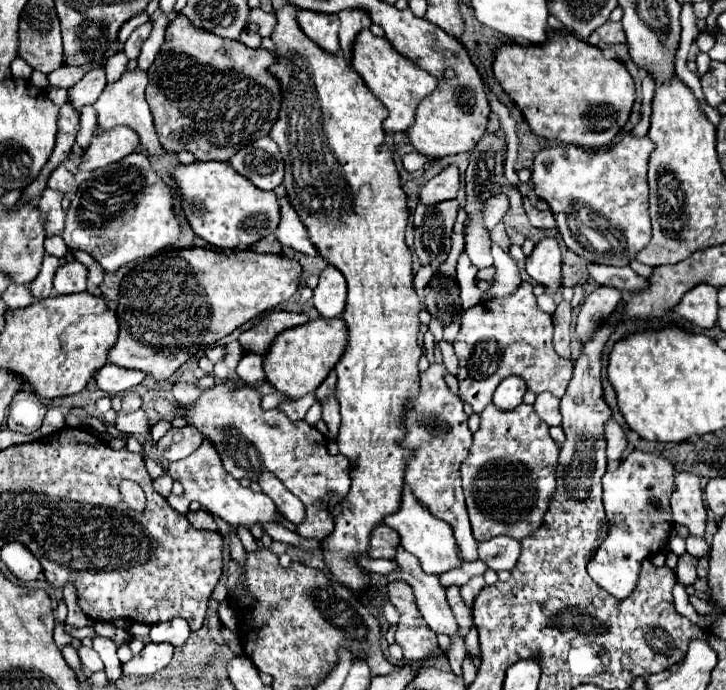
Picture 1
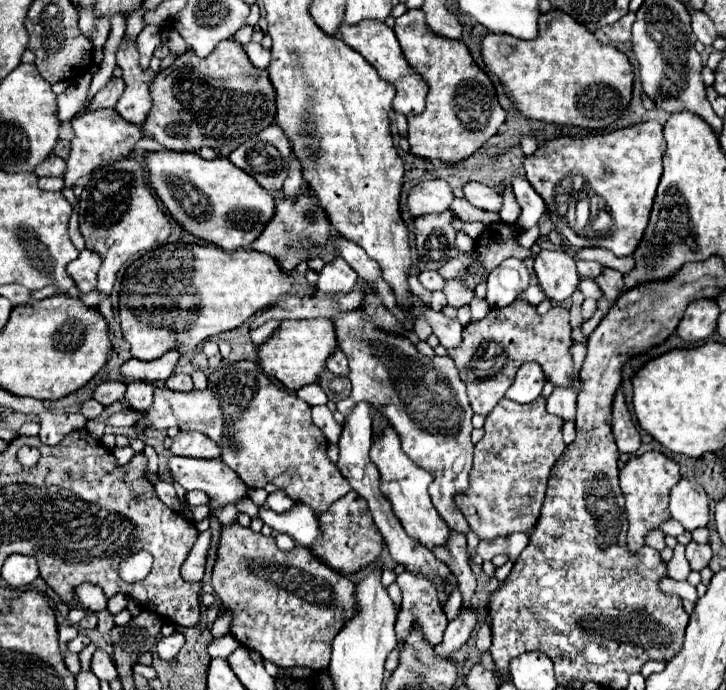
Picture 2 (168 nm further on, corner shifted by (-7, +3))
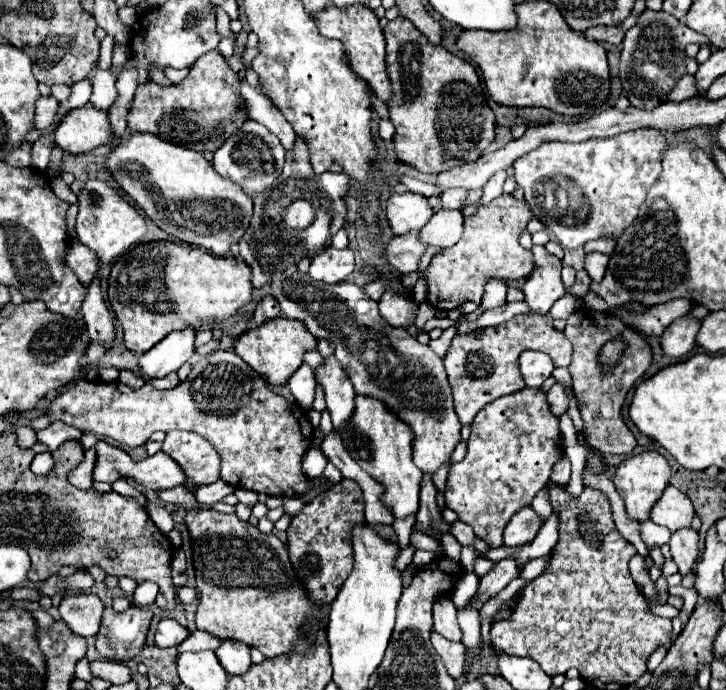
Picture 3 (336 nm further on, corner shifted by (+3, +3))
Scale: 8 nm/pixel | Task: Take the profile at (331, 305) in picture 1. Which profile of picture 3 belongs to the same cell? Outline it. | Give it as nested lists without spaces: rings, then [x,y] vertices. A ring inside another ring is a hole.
[[[324,248],[316,258],[312,258],[310,264],[310,276],[312,280],[320,280],[326,284],[338,284],[344,282],[354,270],[354,252],[350,248],[334,250]]]

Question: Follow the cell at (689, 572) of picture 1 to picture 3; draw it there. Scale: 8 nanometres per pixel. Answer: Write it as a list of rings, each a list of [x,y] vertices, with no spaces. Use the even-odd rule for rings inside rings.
[[[682,528],[676,530],[668,542],[670,546],[670,554],[674,558],[674,562],[680,568],[680,574],[688,574],[694,570],[694,564],[700,556],[700,548],[698,548],[698,532],[692,528]]]

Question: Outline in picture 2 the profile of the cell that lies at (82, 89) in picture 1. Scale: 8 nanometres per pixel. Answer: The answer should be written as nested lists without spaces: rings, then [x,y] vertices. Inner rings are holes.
[[[90,74],[80,76],[76,88],[68,86],[62,94],[56,96],[56,104],[58,104],[58,120],[60,120],[60,122],[72,120],[76,114],[82,112],[82,106],[84,106],[84,100],[86,100],[88,86],[90,86]]]

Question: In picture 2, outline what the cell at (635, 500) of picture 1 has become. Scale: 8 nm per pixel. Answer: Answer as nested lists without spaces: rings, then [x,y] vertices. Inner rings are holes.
[[[644,452],[642,456],[630,458],[620,470],[620,488],[626,498],[626,514],[628,514],[628,550],[638,552],[644,546],[644,536],[648,530],[658,528],[664,520],[670,520],[668,512],[668,496],[674,484],[680,480],[678,464],[664,456],[662,452]]]

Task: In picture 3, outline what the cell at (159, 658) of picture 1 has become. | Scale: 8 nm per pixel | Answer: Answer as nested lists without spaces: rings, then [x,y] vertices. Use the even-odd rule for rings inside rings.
[[[162,618],[156,630],[156,646],[158,648],[170,648],[170,646],[178,646],[182,640],[188,638],[188,630],[184,626],[180,626],[178,622],[170,620],[170,618]]]

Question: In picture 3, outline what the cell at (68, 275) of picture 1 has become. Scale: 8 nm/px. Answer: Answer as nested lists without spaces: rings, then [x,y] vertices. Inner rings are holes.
[[[70,238],[68,252],[66,252],[66,266],[78,276],[78,280],[84,286],[88,286],[98,270],[98,258],[82,242],[78,242],[76,238]]]

